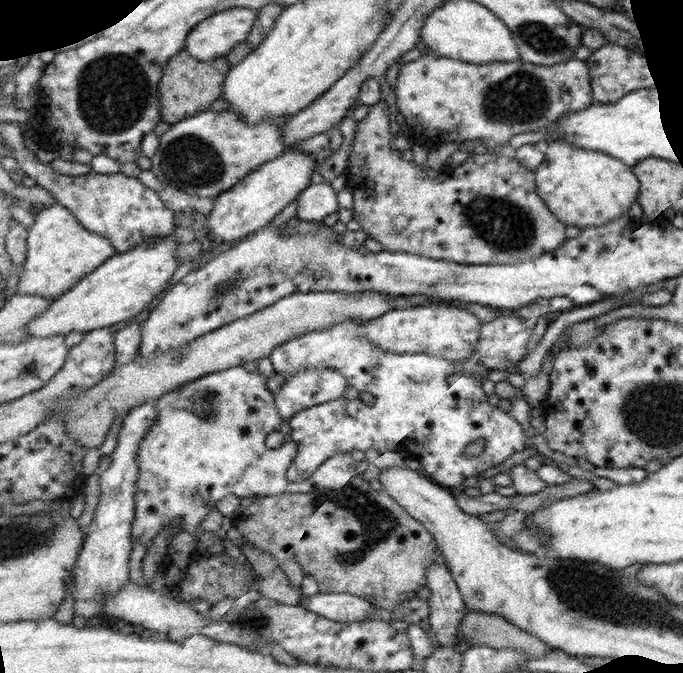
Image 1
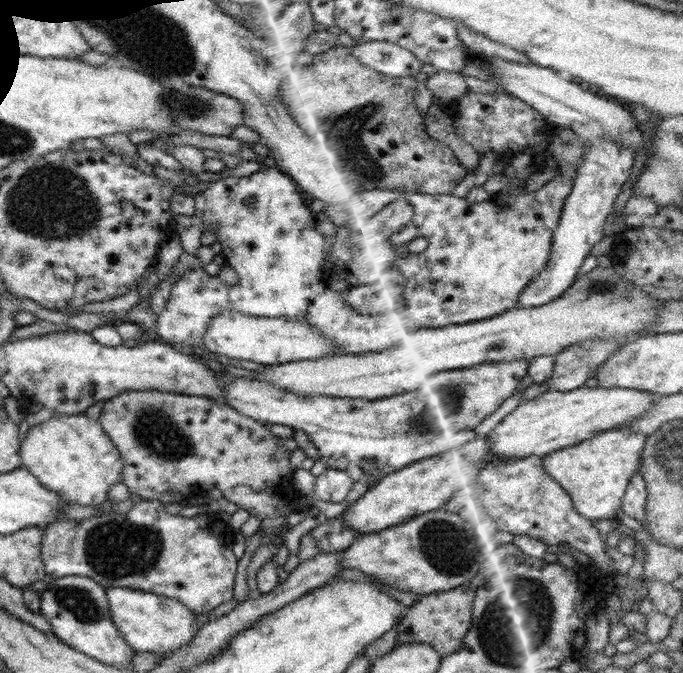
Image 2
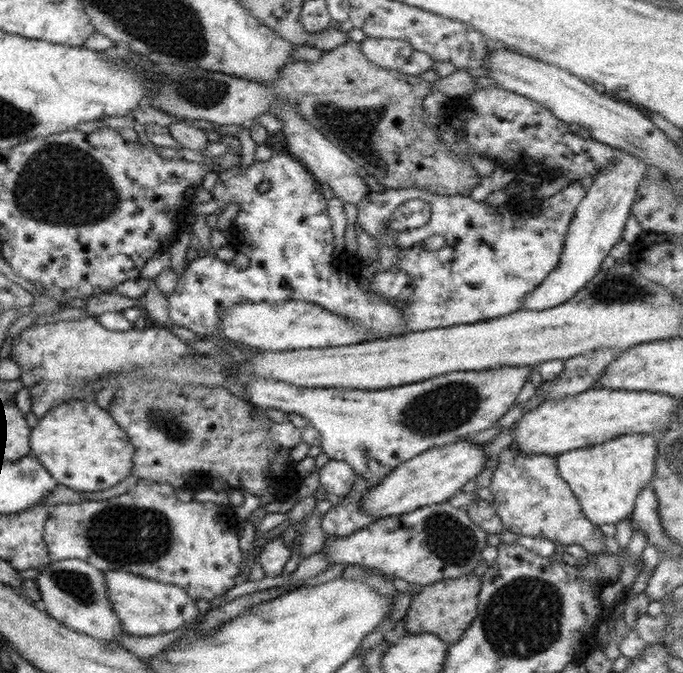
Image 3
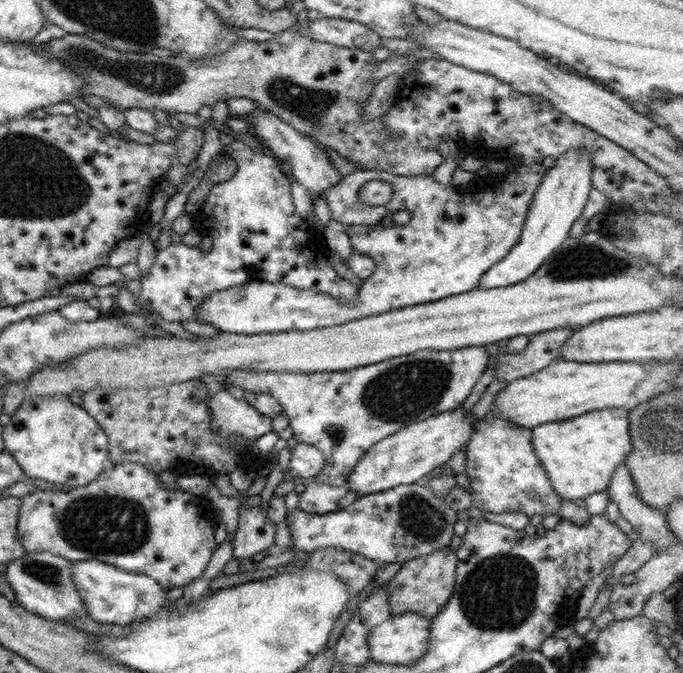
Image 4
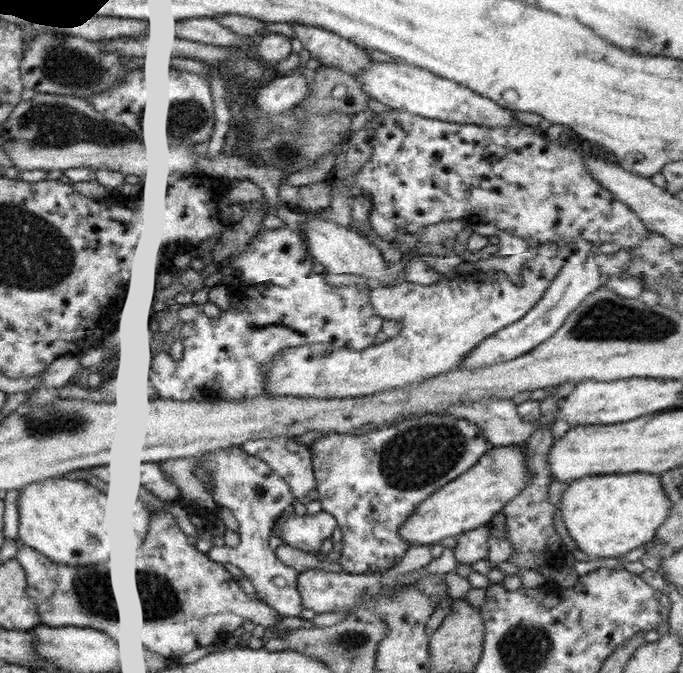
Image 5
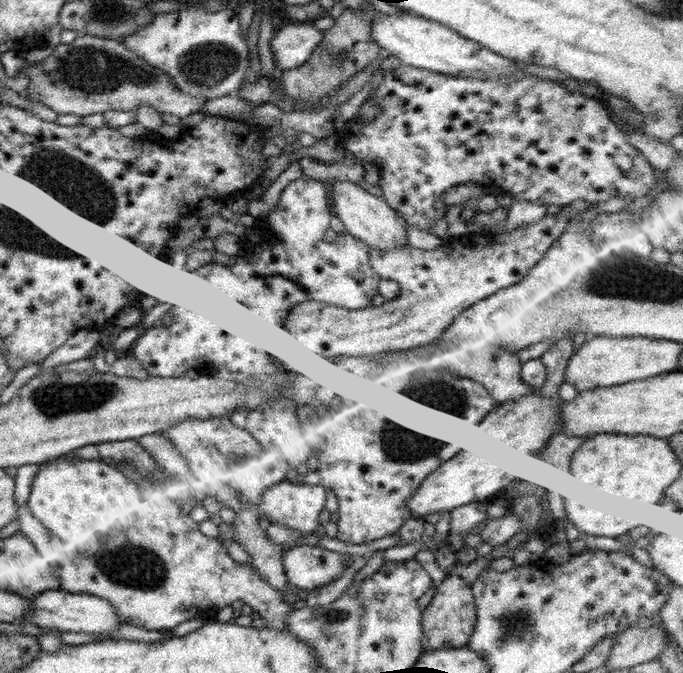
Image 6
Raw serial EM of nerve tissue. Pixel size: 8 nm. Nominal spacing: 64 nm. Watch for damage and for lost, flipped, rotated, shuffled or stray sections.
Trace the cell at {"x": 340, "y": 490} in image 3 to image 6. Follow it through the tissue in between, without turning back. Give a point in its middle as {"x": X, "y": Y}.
{"x": 297, "y": 507}

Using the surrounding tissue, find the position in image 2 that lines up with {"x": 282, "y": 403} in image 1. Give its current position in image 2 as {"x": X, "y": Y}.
{"x": 401, "y": 283}

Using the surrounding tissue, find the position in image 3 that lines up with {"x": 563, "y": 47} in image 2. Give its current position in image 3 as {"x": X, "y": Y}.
{"x": 581, "y": 50}

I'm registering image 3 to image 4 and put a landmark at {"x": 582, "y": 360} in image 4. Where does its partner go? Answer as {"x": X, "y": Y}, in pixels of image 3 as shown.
{"x": 614, "y": 387}

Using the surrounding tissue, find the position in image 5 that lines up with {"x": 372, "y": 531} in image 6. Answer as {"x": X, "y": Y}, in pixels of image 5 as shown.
{"x": 378, "y": 557}

